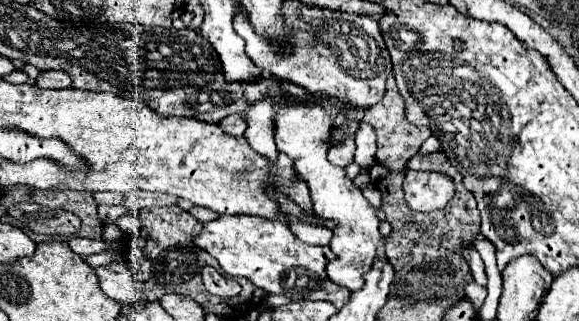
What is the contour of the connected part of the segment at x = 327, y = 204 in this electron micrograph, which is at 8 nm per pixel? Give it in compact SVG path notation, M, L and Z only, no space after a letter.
M307 105L307 107L281 107L275 119L277 119L275 121L277 149L293 159L295 171L301 175L303 181L307 181L315 213L319 217L337 221L329 245L331 251L335 253L335 259L327 263L329 279L347 289L363 287L365 283L363 273L371 271L375 261L375 251L381 239L379 219L375 215L375 209L363 197L361 189L357 189L353 181L345 175L345 169L335 167L327 161L327 141L329 141L331 127L335 125L331 115L327 115L327 111L319 105Z

